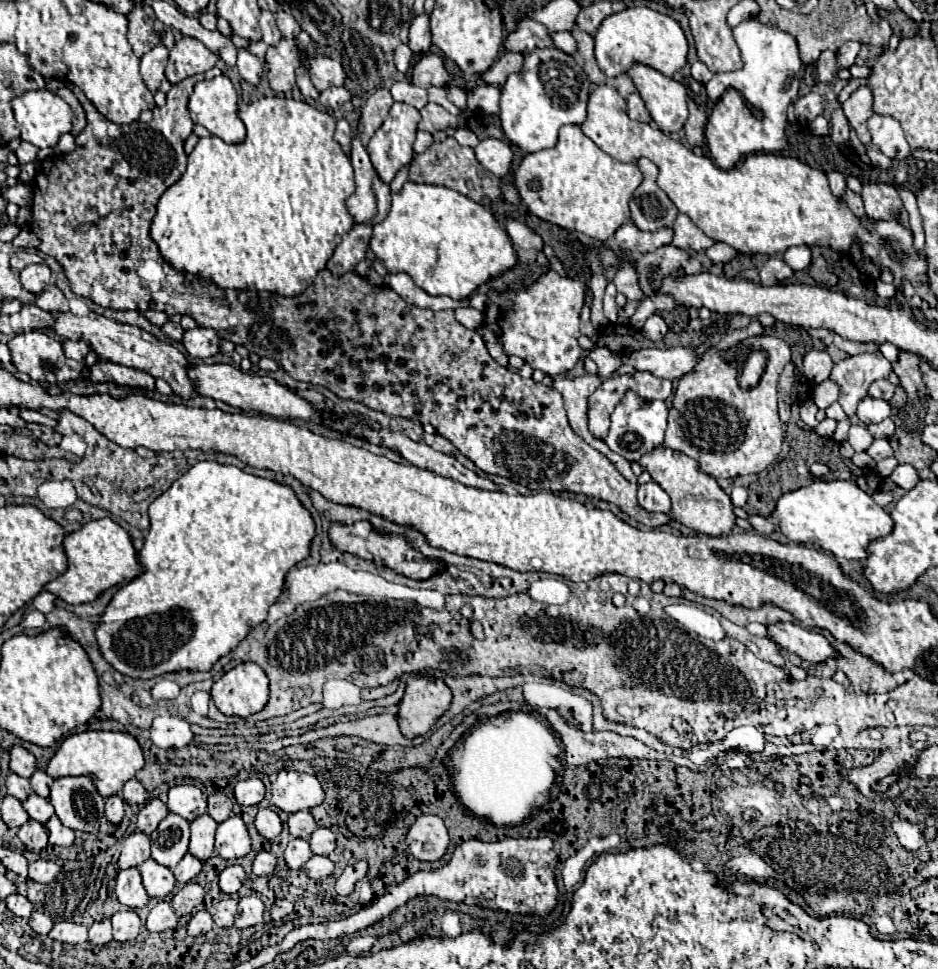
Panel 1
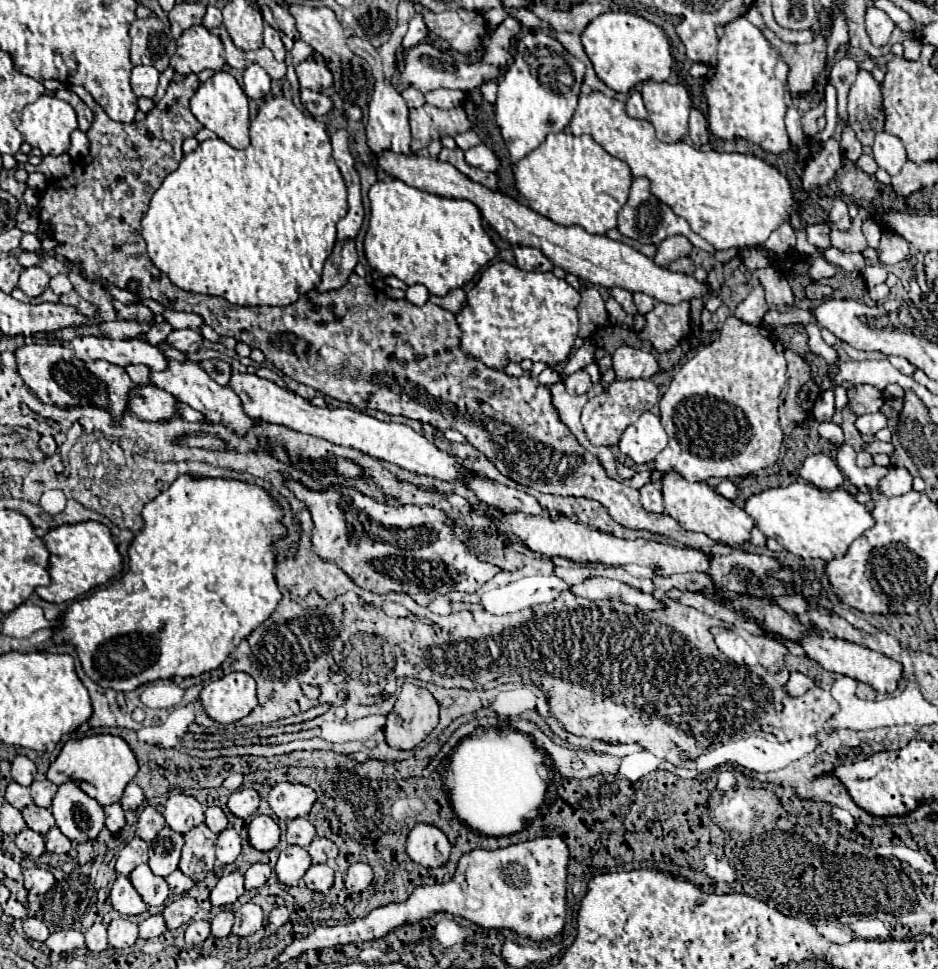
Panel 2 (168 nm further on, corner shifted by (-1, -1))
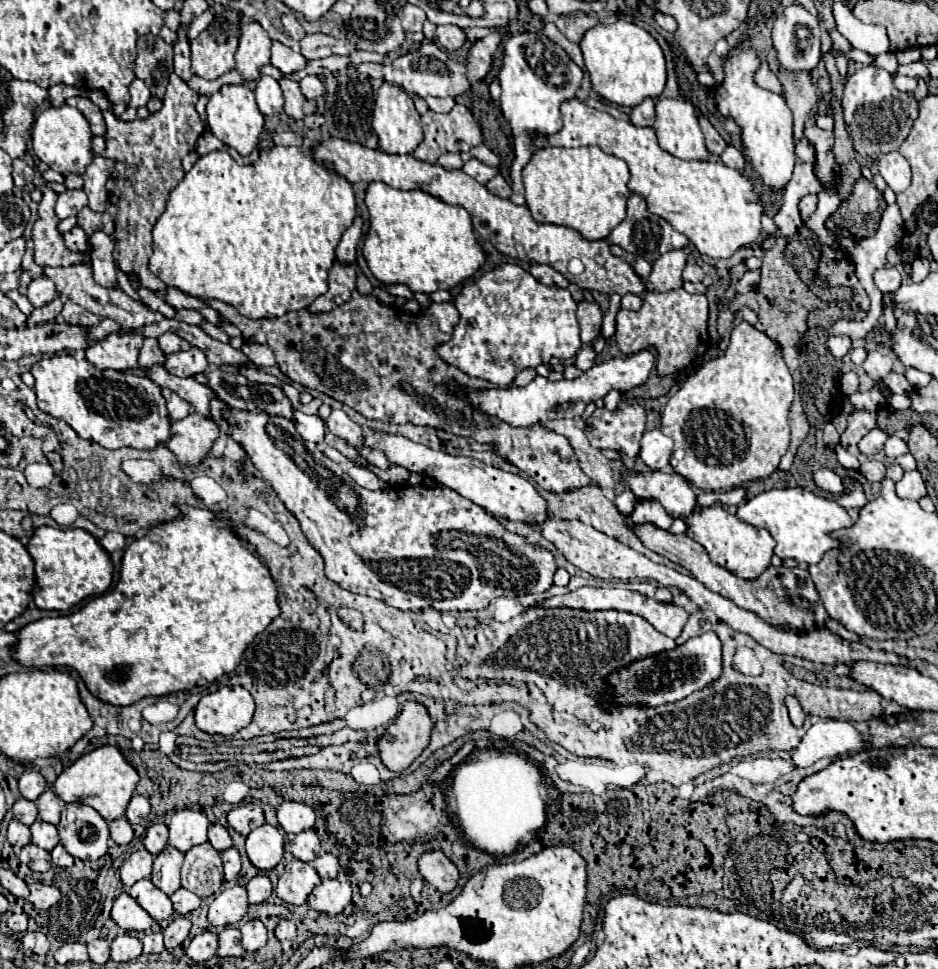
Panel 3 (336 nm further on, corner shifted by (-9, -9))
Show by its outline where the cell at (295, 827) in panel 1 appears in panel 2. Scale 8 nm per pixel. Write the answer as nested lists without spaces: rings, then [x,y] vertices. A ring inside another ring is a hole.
[[[293,818],[287,824],[287,842],[297,846],[309,846],[315,838],[315,826],[307,818]]]

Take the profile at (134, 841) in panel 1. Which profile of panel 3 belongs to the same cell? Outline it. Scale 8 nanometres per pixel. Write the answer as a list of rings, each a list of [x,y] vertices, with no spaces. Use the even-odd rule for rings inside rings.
[[[139,848],[137,852],[133,852],[119,868],[121,872],[121,882],[125,888],[133,886],[135,882],[143,880],[143,878],[149,878],[151,872],[153,872],[153,856],[145,850],[145,848]]]

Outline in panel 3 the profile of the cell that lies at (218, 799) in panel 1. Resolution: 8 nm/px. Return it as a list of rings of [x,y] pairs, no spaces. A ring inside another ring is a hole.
[[[213,824],[209,828],[209,844],[215,846],[215,850],[219,850],[219,852],[231,848],[231,836],[229,836],[227,828],[223,828],[219,824]]]

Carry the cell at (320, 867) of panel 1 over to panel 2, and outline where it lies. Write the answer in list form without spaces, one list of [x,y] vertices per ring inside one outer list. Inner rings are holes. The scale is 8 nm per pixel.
[[[311,864],[303,876],[303,884],[315,892],[325,892],[333,884],[333,874],[327,864]]]

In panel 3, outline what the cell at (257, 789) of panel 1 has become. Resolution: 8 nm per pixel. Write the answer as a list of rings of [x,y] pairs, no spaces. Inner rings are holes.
[[[249,802],[249,804],[241,804],[235,806],[229,814],[227,814],[227,822],[229,826],[239,832],[241,836],[247,836],[251,830],[255,830],[257,826],[261,826],[263,820],[263,810],[257,802]]]

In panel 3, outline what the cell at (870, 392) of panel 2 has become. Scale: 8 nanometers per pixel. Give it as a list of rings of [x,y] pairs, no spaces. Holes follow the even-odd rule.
[[[855,410],[851,414],[845,414],[847,416],[847,430],[841,434],[841,446],[847,448],[847,446],[853,446],[857,444],[871,428],[875,428],[875,420],[877,420],[877,414],[875,412],[869,412],[869,410]]]

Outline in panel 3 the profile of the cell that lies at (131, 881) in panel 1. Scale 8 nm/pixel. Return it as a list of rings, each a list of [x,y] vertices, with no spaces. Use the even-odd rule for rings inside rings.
[[[121,894],[113,902],[111,920],[119,928],[123,928],[123,930],[135,930],[135,932],[147,932],[155,924],[155,920],[129,894]]]

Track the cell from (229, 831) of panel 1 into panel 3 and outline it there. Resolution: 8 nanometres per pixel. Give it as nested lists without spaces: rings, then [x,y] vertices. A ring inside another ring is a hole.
[[[229,848],[221,852],[221,860],[223,860],[223,868],[225,868],[225,880],[235,880],[239,876],[241,870],[241,856],[237,852],[237,848]]]

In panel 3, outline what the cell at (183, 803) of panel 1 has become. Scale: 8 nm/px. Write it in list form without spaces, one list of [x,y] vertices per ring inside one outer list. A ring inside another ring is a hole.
[[[189,808],[177,810],[169,820],[169,846],[185,854],[193,846],[207,842],[207,826],[209,820],[203,812]]]

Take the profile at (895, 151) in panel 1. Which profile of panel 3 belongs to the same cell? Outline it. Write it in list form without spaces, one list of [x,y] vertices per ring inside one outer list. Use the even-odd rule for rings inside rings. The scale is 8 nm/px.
[[[899,152],[883,154],[879,158],[877,166],[879,166],[879,174],[883,176],[887,186],[895,194],[907,190],[907,186],[911,184],[911,166],[909,166],[909,162]]]

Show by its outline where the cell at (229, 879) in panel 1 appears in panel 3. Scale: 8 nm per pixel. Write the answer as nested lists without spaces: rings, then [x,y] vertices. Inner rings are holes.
[[[239,884],[227,886],[211,904],[207,920],[211,926],[229,926],[247,914],[247,890]]]

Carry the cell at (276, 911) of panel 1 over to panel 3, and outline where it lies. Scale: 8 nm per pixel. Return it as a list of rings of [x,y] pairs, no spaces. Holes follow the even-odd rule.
[[[281,920],[275,928],[277,940],[293,940],[295,938],[295,924],[293,920]]]

